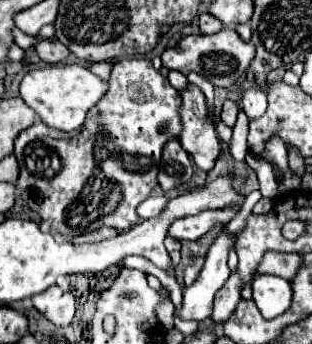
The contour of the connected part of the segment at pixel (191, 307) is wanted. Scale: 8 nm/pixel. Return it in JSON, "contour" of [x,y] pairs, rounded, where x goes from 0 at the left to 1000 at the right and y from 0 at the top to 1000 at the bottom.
{"contour":[[[708,674],[708,686],[663,733],[657,773],[631,820],[619,820],[606,837],[599,831],[587,837],[587,878],[580,895],[561,901],[561,919],[587,930],[631,930],[631,936],[657,936],[676,924],[683,860],[740,802],[728,779],[728,738],[734,721],[747,715],[753,715],[753,686],[728,686],[721,674]]]}

